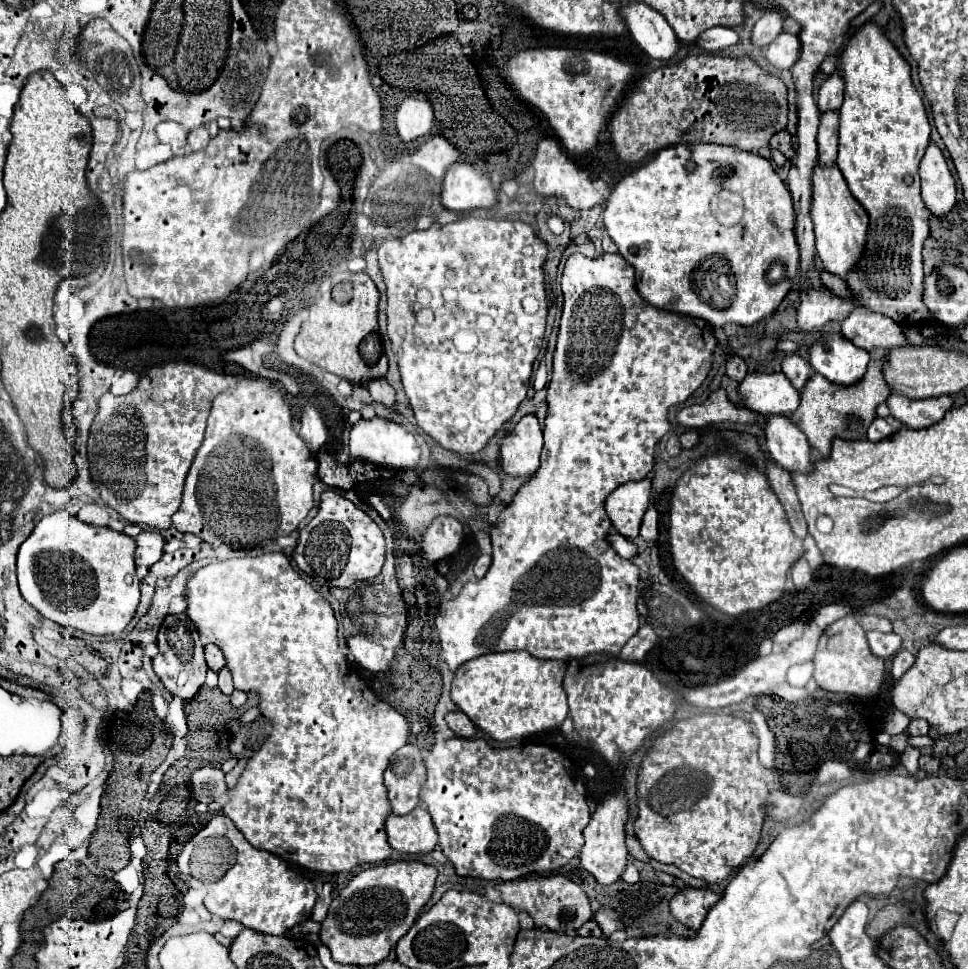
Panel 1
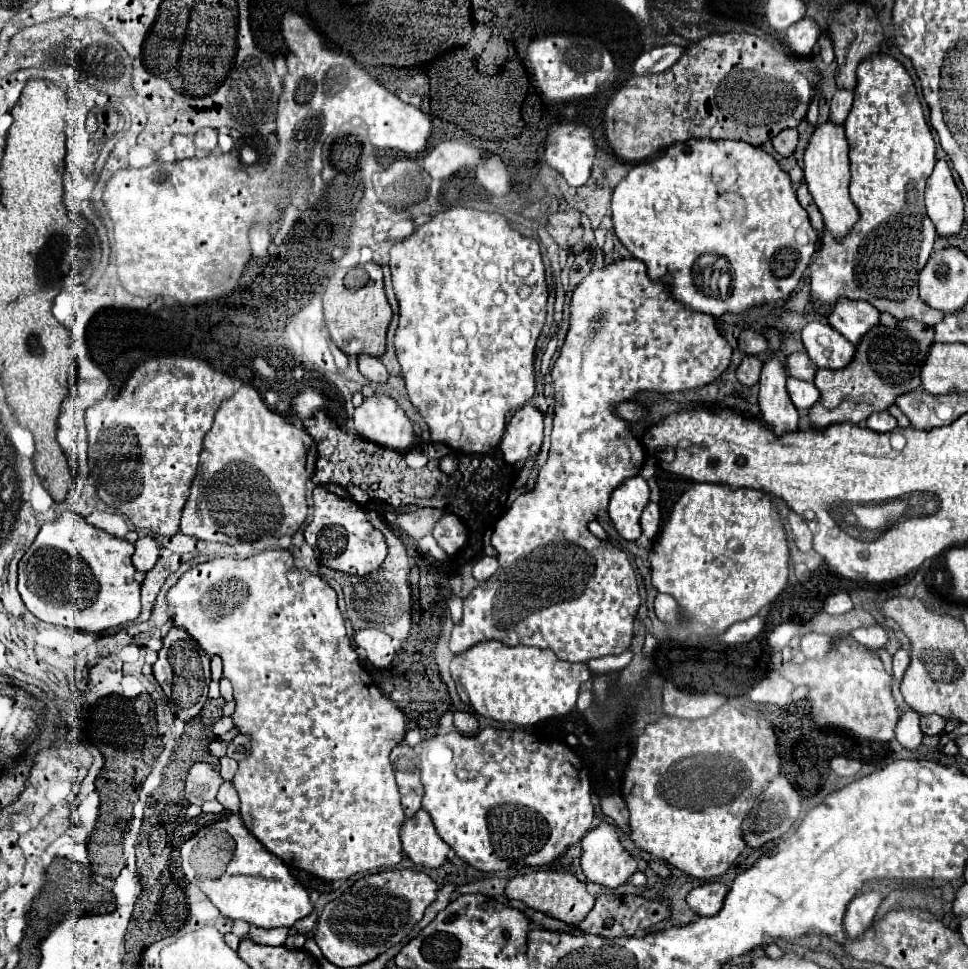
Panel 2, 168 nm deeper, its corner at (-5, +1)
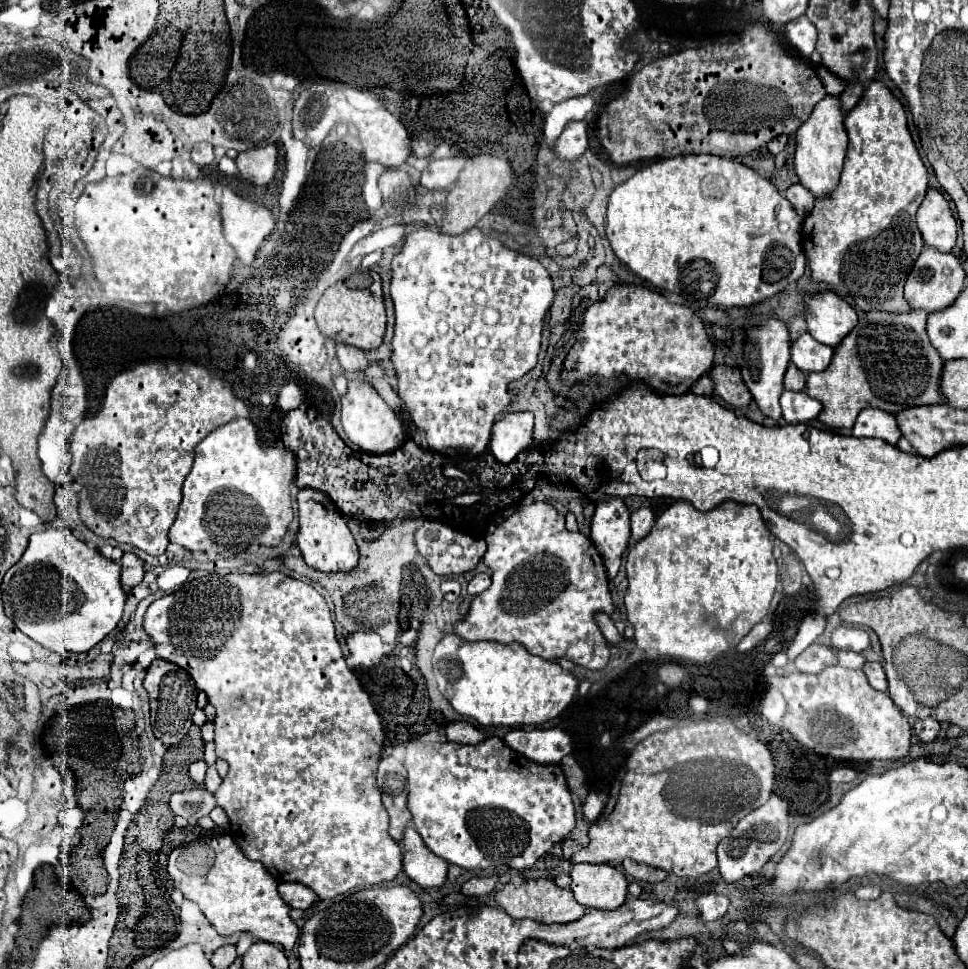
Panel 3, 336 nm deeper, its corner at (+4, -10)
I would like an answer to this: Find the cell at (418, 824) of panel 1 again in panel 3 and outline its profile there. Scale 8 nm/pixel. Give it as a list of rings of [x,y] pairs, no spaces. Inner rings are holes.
[[[413,826],[405,828],[401,846],[403,846],[403,870],[413,882],[417,882],[423,888],[441,886],[445,882],[447,862],[435,856],[425,846],[423,838],[417,834]]]

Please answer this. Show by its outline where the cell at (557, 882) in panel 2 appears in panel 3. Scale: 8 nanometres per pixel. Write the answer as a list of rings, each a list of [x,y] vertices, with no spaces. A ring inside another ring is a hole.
[[[525,880],[521,886],[505,884],[501,890],[497,890],[495,902],[513,918],[531,918],[541,924],[567,924],[579,920],[585,914],[585,906],[573,898],[573,892],[559,888],[551,880]]]

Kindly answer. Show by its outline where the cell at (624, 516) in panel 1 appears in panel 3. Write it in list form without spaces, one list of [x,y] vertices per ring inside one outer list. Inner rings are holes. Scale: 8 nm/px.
[[[601,498],[591,520],[591,540],[603,556],[609,578],[615,578],[621,556],[629,544],[629,510],[621,498]]]

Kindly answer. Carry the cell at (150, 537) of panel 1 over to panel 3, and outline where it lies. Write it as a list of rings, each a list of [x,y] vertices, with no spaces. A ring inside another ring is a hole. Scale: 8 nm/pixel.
[[[133,552],[123,554],[123,558],[121,558],[121,566],[123,566],[121,582],[123,582],[125,588],[133,588],[133,586],[137,586],[137,584],[143,580],[145,566],[143,566],[143,562],[139,560],[137,554],[133,554]]]

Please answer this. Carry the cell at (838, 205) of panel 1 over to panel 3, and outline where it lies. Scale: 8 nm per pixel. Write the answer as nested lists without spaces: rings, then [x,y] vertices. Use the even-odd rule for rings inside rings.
[[[835,96],[823,98],[813,108],[813,114],[795,132],[795,144],[795,172],[799,176],[799,184],[803,184],[815,198],[829,198],[831,192],[837,188],[847,150],[843,112],[839,110],[839,100]]]

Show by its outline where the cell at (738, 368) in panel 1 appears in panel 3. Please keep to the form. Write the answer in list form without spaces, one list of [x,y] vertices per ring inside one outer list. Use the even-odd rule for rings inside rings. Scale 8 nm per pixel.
[[[715,366],[709,376],[715,380],[715,394],[735,408],[745,408],[751,402],[751,394],[741,378],[741,370],[735,366]]]

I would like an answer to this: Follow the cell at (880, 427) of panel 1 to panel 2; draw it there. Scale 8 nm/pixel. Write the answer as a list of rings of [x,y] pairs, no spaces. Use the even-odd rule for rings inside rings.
[[[878,411],[878,413],[874,413],[874,415],[868,417],[866,425],[868,425],[870,429],[878,431],[878,433],[886,433],[886,431],[890,431],[890,429],[896,429],[896,419],[894,419],[888,411]]]

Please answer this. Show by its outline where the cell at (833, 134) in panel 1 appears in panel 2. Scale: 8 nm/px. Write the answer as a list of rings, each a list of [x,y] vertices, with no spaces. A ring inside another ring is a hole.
[[[838,89],[834,93],[834,99],[832,99],[832,105],[830,105],[830,119],[838,125],[842,125],[850,113],[850,107],[852,107],[852,101],[854,101],[854,91],[844,91],[844,89]]]

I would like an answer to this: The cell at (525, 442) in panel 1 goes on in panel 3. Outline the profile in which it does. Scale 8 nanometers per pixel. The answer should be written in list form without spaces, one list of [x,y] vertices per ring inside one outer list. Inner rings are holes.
[[[533,412],[505,414],[493,426],[489,448],[495,458],[509,464],[517,454],[531,448],[533,444]]]

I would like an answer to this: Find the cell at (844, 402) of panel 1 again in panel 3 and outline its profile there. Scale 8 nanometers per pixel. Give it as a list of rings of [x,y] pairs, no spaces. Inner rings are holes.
[[[871,310],[861,316],[859,324],[835,348],[829,370],[807,376],[805,392],[823,404],[817,420],[827,428],[851,430],[865,408],[881,408],[897,414],[911,406],[943,402],[939,394],[943,360],[927,338],[925,320],[927,314],[923,310],[907,314]]]

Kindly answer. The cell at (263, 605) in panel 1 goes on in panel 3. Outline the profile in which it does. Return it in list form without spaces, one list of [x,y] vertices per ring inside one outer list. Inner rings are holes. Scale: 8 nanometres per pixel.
[[[261,572],[261,574],[225,574],[225,576],[203,576],[187,582],[183,588],[155,600],[143,620],[145,632],[153,638],[157,656],[169,660],[191,674],[197,688],[203,690],[209,702],[217,710],[215,718],[215,752],[217,758],[229,762],[229,774],[223,778],[219,790],[215,792],[217,804],[227,812],[231,822],[231,836],[239,840],[237,844],[247,858],[261,862],[277,882],[301,882],[309,886],[319,898],[333,898],[351,888],[367,888],[393,880],[401,872],[401,846],[389,836],[389,814],[381,800],[381,790],[377,788],[377,762],[383,754],[385,730],[381,716],[371,704],[369,694],[361,688],[355,674],[347,668],[341,646],[335,638],[335,626],[331,612],[323,596],[307,582],[285,576],[283,572]]]

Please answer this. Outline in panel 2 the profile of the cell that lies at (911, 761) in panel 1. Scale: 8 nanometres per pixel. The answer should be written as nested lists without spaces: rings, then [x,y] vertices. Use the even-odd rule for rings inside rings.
[[[894,681],[894,699],[896,703],[902,707],[904,715],[902,719],[898,721],[896,725],[896,739],[908,747],[908,749],[914,749],[922,743],[922,731],[920,731],[920,721],[918,721],[918,713],[914,713],[902,699],[900,691],[898,691],[898,681]]]

